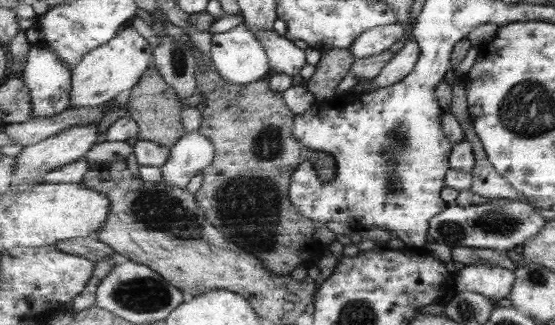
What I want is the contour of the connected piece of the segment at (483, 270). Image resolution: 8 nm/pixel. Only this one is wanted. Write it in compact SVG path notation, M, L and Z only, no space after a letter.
M466 265L455 273L455 289L456 291L477 292L496 303L510 297L516 280L514 271L502 266Z

